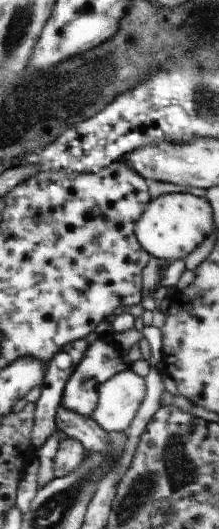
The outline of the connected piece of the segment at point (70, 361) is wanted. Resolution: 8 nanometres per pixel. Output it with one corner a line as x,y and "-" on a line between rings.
85,339
65,345
47,365
46,373
40,384
41,394
34,412
32,440
27,446
41,448
49,437
58,429
56,416
61,406
64,390
77,368
84,359
88,343

